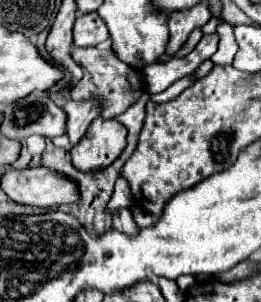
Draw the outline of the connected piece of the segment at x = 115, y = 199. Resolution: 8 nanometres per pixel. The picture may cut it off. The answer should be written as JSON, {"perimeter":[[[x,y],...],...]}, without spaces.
{"perimeter":[[[119,177],[117,183],[115,183],[115,193],[107,205],[107,211],[105,211],[105,219],[107,219],[107,229],[111,229],[111,211],[113,209],[119,209],[119,207],[129,207],[131,205],[131,189],[129,189],[129,183]]]}

